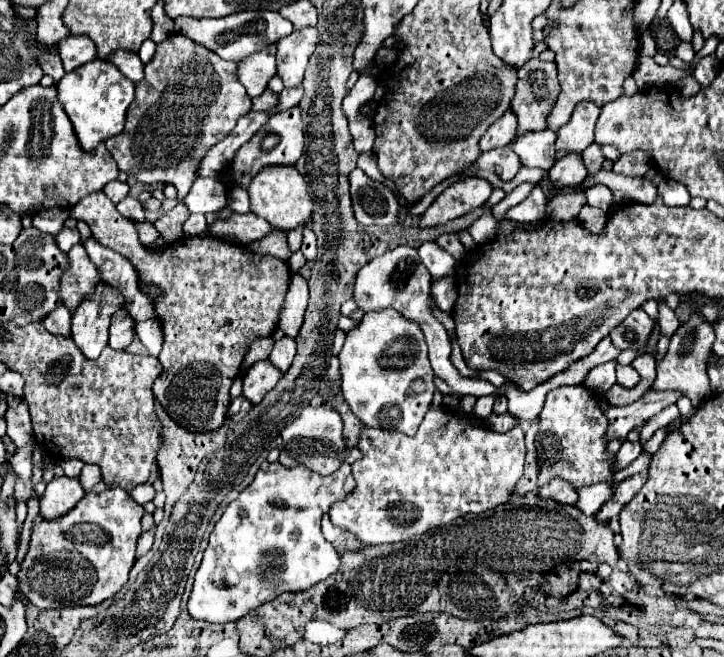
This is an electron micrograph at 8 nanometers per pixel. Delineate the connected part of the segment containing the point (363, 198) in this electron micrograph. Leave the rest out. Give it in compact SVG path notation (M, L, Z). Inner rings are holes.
M355 168L351 172L349 182L351 182L353 210L355 210L359 224L363 224L363 226L397 224L397 216L399 216L401 206L399 206L395 194L387 186L383 186L381 182L373 182L359 168ZM357 192L359 192L359 198L357 198Z

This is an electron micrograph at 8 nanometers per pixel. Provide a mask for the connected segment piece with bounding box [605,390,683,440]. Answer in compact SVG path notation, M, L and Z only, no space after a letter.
M667 390L667 392L645 392L637 402L629 406L611 406L605 414L609 418L609 428L607 428L607 438L627 438L627 432L633 428L643 426L649 418L653 418L657 412L663 408L675 404L683 392L677 390Z

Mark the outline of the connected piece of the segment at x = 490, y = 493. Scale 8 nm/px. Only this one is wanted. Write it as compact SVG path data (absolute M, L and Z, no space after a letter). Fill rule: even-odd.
M435 408L435 410L429 410L423 424L419 426L415 438L407 438L405 434L397 434L397 432L385 432L385 430L371 430L371 428L363 428L361 432L361 438L359 438L359 444L357 444L363 452L363 458L357 460L353 464L353 476L355 476L355 482L357 482L357 488L353 490L351 496L347 496L343 502L335 502L335 506L331 508L329 516L331 516L331 522L339 528L345 528L349 532L353 532L361 542L365 544L389 544L389 542L405 542L409 538L415 538L419 534L425 534L427 530L431 528L439 528L443 524L449 524L453 520L457 520L459 516L465 516L465 514L481 514L485 510L491 510L491 508L497 508L501 504L507 504L511 502L511 496L515 494L517 490L517 482L519 478L523 476L523 466L525 466L525 442L523 442L523 430L509 430L505 434L497 434L497 432L491 432L489 428L483 428L483 426L477 426L473 422L473 418L469 416L457 416L455 412L449 412L445 408Z

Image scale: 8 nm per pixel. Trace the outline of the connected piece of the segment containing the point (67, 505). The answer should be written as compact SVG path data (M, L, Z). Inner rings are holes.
M55 478L47 484L45 494L39 502L39 516L45 520L61 518L61 514L67 514L77 506L77 502L83 498L83 488L79 486L77 478Z

